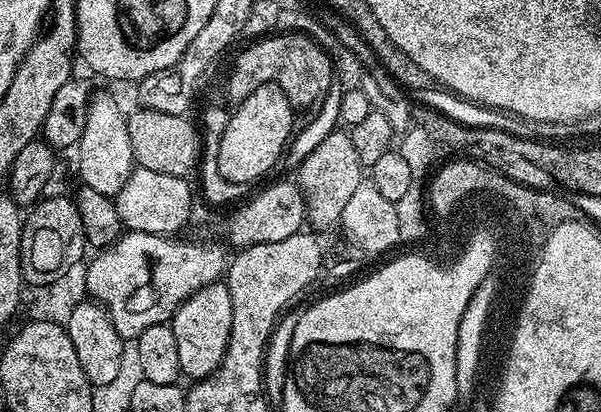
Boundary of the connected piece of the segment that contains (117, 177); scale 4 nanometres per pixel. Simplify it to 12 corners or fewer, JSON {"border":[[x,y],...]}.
{"border":[[96,93],[75,147],[82,185],[113,198],[134,169],[126,113]]}

